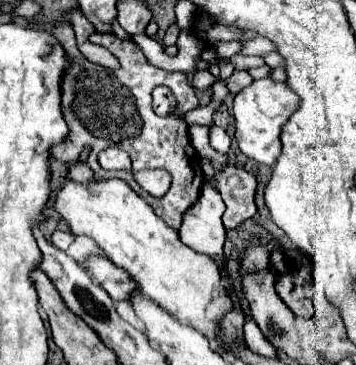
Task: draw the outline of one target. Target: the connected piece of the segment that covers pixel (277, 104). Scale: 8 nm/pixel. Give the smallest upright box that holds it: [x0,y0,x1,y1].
[234,77,300,165]

